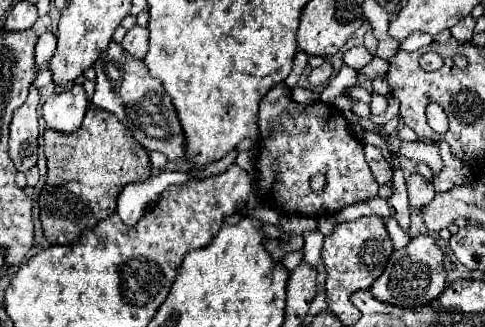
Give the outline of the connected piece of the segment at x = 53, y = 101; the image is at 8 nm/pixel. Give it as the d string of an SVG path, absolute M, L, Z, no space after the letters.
M75 85L69 91L53 93L43 103L43 119L49 129L73 133L79 129L85 111L87 111L87 95L81 85Z

